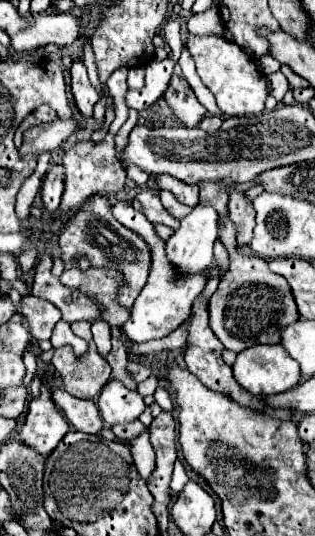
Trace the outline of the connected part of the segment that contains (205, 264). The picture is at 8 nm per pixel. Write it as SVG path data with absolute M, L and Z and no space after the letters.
M197 205L193 211L181 219L181 227L165 241L165 253L173 269L179 275L197 275L207 273L213 265L213 245L217 241L217 213L213 207Z

